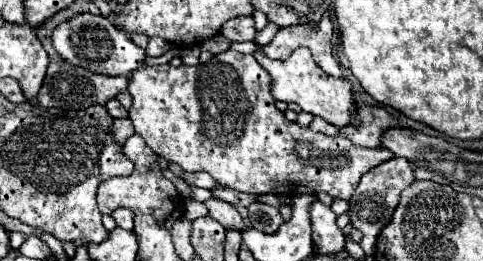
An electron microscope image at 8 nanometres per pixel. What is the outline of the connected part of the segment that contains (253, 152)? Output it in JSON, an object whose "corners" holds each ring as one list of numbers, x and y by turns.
{"corners":[[235,50,217,54,209,64,199,66,143,66,129,76,127,92,133,98,129,118,135,126,135,134,139,134,157,156,179,164,187,172,209,172,219,184,255,196,267,192,279,196,327,192,333,198,347,200,367,170,393,158,387,148,361,148,343,136,329,138,321,132,303,128,297,122,287,122,283,112,275,108,271,76,253,56]]}

